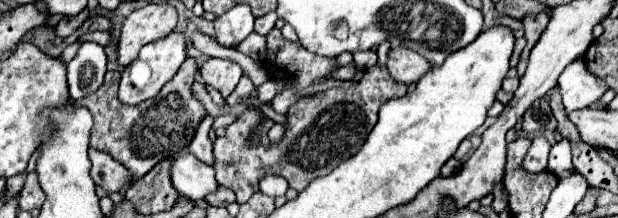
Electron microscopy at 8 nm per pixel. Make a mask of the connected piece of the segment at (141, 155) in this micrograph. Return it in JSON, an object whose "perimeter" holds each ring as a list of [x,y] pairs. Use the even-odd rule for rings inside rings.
{"perimeter":[[[187,58],[177,76],[165,86],[155,98],[141,102],[139,106],[125,106],[117,100],[117,84],[119,84],[119,72],[107,72],[103,86],[93,92],[91,96],[85,96],[77,100],[77,106],[89,108],[93,114],[93,130],[91,130],[91,148],[111,154],[117,162],[125,164],[125,168],[131,170],[135,176],[133,180],[145,176],[157,162],[175,156],[177,152],[185,150],[189,142],[195,136],[195,130],[199,122],[207,116],[203,104],[193,96],[193,76],[197,72],[197,64],[193,58]]]}

